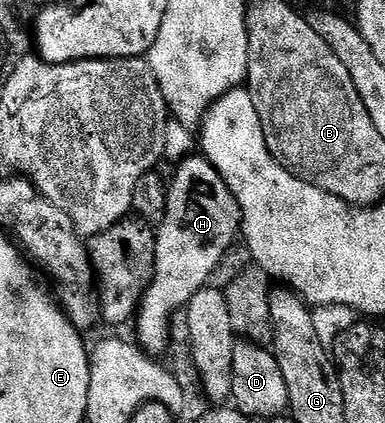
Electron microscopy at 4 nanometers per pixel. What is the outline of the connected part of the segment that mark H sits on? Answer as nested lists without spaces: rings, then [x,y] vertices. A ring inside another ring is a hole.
[[[191,155],[185,157],[175,166],[176,174],[168,185],[168,206],[164,220],[159,222],[156,229],[156,270],[154,279],[146,291],[146,295],[140,301],[138,316],[135,318],[138,344],[146,353],[160,355],[160,352],[168,345],[172,337],[172,316],[187,306],[188,300],[209,284],[212,272],[220,265],[220,260],[228,253],[231,247],[242,233],[242,218],[240,216],[240,204],[232,194],[228,184],[224,182],[222,175],[210,164],[203,155]]]

